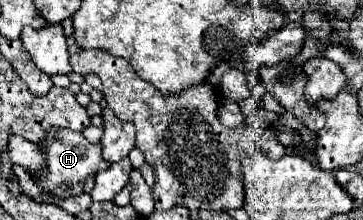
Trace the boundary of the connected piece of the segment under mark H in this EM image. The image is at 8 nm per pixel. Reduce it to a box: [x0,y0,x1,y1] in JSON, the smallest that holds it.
[33,129,109,199]

